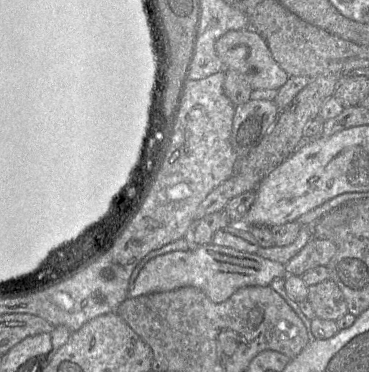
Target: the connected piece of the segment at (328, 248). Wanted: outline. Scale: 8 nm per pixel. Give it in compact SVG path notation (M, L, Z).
M311 238L310 241L286 264L287 275L302 276L308 270L326 266L336 254L336 245L325 239Z

